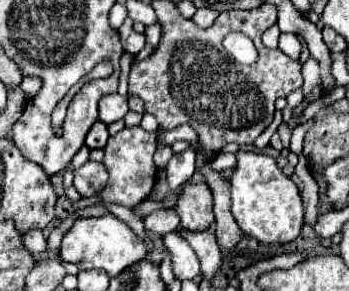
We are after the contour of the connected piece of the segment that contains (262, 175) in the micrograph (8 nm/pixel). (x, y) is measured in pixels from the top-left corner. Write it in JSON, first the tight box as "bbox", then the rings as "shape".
{"bbox":[230,152,304,244],"shape":[[[236,152],[236,170],[230,178],[232,214],[246,236],[262,244],[284,244],[300,234],[304,206],[298,186],[276,166],[276,160],[258,152]]]}

